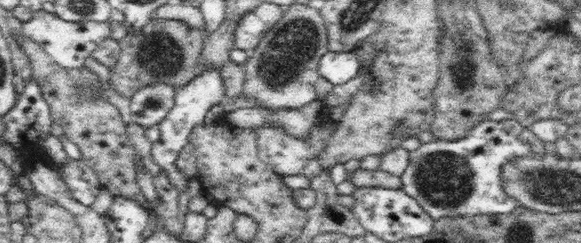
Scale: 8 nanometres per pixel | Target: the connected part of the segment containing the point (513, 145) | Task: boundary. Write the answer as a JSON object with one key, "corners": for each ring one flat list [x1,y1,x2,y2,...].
{"corners":[[514,118,480,121,466,137,423,143,414,152,400,176,401,190,413,197,434,220,440,217,507,214,519,203,503,190,501,165,518,157,544,157,541,139]]}

